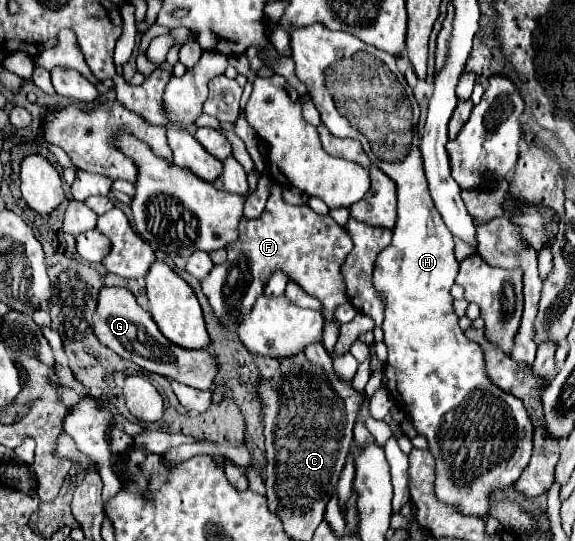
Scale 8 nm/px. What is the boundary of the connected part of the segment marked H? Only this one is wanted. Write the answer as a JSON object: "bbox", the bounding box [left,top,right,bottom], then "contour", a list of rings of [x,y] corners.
{"bbox":[291,23,533,517],"contour":[[[315,23],[307,29],[291,31],[291,51],[297,77],[307,85],[307,91],[321,115],[321,123],[335,137],[359,139],[369,159],[397,185],[399,205],[393,243],[387,247],[387,251],[381,251],[373,271],[373,283],[377,291],[385,295],[387,303],[385,321],[381,327],[389,351],[385,363],[385,373],[389,379],[387,389],[413,419],[417,433],[425,435],[429,441],[429,451],[435,455],[437,463],[437,497],[445,503],[459,505],[463,513],[485,517],[491,493],[503,485],[515,483],[527,467],[533,451],[533,423],[521,399],[491,383],[485,371],[483,349],[465,337],[463,329],[459,327],[459,317],[455,315],[451,297],[459,263],[453,255],[453,235],[445,227],[427,191],[423,159],[419,159],[419,133],[413,119],[413,111],[419,111],[419,105],[415,103],[413,91],[407,85],[403,73],[397,69],[395,57],[355,39],[353,35],[343,31],[327,31],[323,25]]]}

